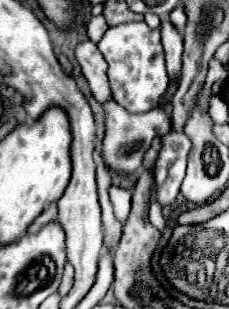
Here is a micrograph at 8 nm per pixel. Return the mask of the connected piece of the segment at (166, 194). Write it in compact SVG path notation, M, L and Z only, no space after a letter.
M169 133L161 137L161 149L155 163L155 181L157 181L157 201L161 205L171 205L179 193L181 181L185 177L187 155L191 141L183 133Z

